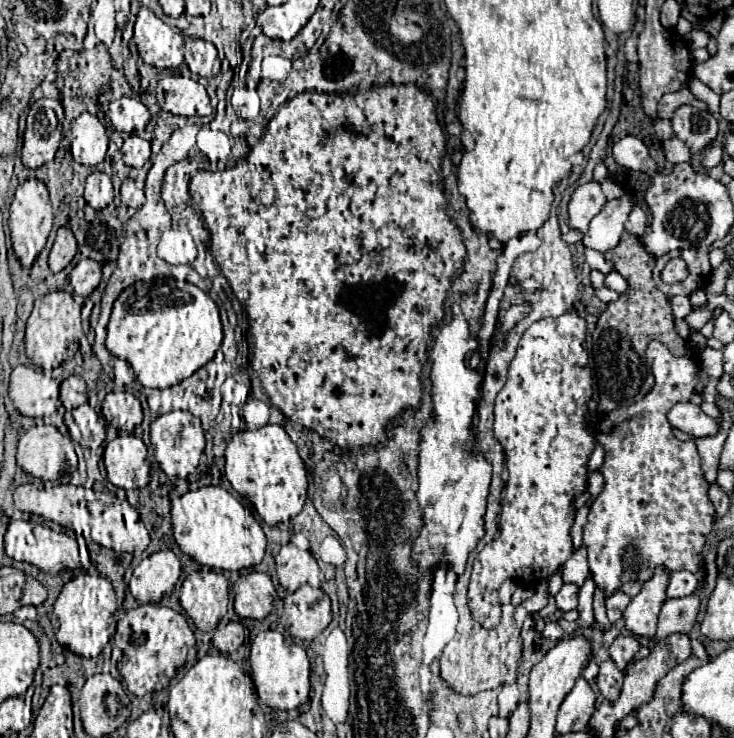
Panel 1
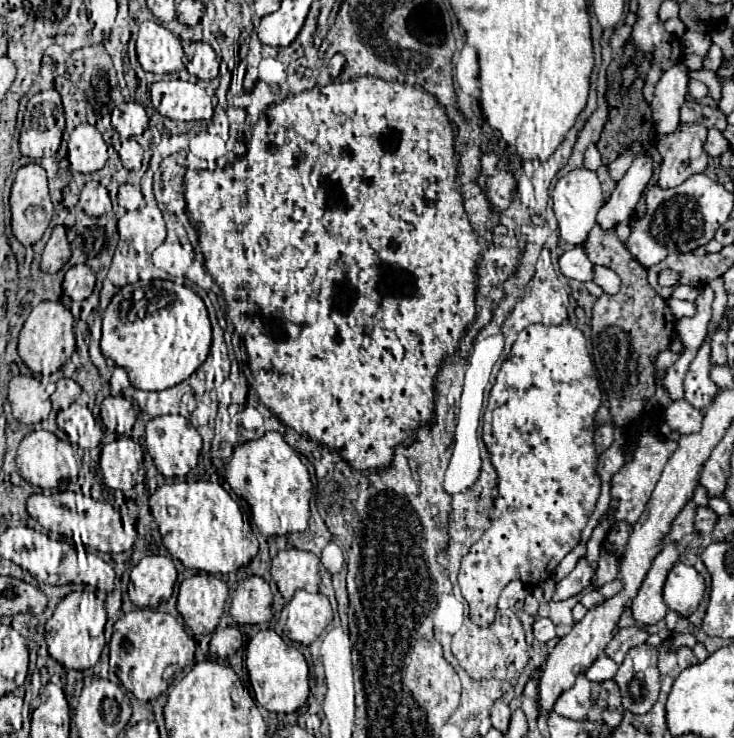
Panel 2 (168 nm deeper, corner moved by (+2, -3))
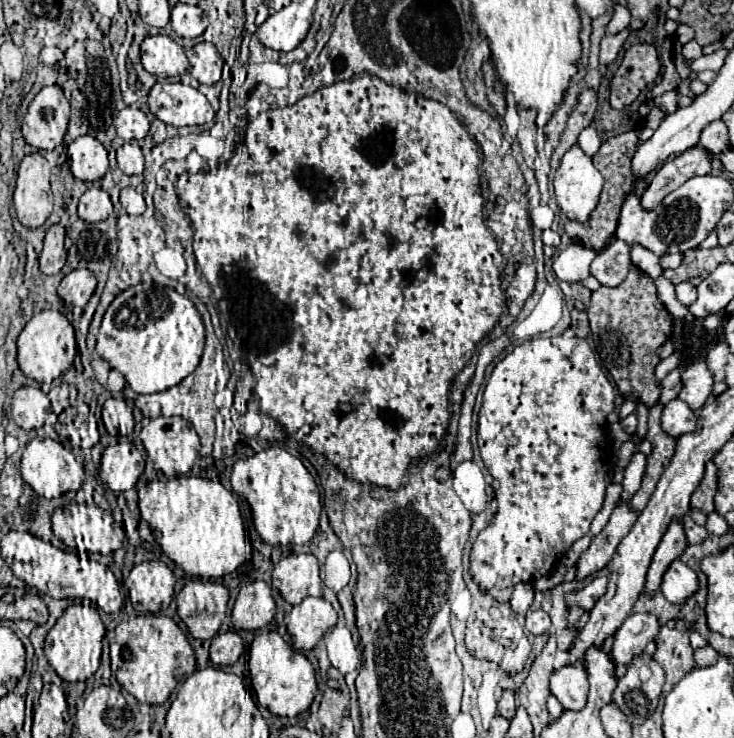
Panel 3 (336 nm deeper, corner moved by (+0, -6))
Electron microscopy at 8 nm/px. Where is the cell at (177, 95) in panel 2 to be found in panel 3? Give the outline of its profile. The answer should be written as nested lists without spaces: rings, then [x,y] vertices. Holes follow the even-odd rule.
[[[181,82],[155,84],[149,92],[149,110],[171,126],[195,126],[211,122],[215,112],[209,100],[191,86]]]

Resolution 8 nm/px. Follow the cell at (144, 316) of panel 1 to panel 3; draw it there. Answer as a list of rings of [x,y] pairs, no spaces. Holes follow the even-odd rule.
[[[137,284],[121,292],[107,308],[97,336],[97,354],[119,370],[137,394],[177,386],[199,366],[203,346],[205,326],[195,304],[175,288],[161,284],[153,284],[149,290]]]

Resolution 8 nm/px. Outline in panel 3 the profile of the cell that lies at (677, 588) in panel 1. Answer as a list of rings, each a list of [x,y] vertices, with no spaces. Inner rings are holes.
[[[675,560],[663,576],[663,596],[673,604],[683,604],[687,602],[687,598],[691,598],[691,594],[695,594],[695,590],[699,590],[697,574],[681,560]]]

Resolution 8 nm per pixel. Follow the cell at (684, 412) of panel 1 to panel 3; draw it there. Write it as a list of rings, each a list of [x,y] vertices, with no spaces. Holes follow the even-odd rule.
[[[679,398],[671,400],[665,408],[663,408],[663,416],[661,416],[661,426],[663,430],[673,436],[679,438],[681,434],[687,434],[691,430],[695,430],[697,426],[697,416],[695,412]]]

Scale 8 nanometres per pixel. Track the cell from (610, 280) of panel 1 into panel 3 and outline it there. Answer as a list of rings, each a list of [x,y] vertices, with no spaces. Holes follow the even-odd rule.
[[[615,240],[607,250],[599,252],[591,264],[591,274],[609,288],[619,286],[631,268],[629,246],[623,240]]]

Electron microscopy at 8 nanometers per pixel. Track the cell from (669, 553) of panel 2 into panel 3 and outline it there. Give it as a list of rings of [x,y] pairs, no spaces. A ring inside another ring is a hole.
[[[673,520],[657,546],[657,552],[653,556],[653,562],[647,572],[647,584],[645,584],[645,594],[657,594],[663,582],[663,574],[667,572],[667,566],[677,560],[687,546],[687,538],[683,532],[683,526],[679,520]]]

